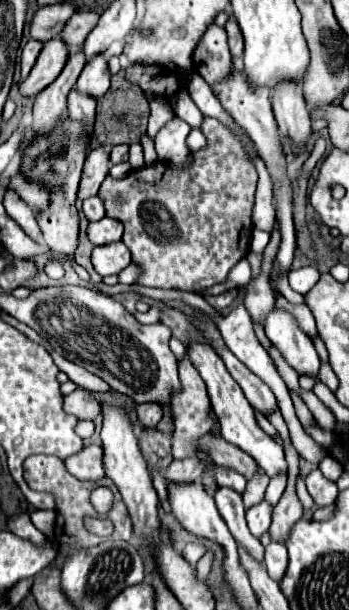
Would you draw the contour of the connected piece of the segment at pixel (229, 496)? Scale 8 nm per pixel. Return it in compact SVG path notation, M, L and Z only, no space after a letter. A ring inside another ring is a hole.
M221 487L215 495L215 503L217 503L217 509L221 513L221 517L225 519L231 535L235 537L235 541L249 549L249 553L253 553L253 557L257 557L257 561L263 563L263 545L259 543L259 539L255 539L251 533L249 533L249 527L247 527L247 521L245 521L245 509L243 509L243 501L241 501L241 495L235 493L233 489L225 489Z

